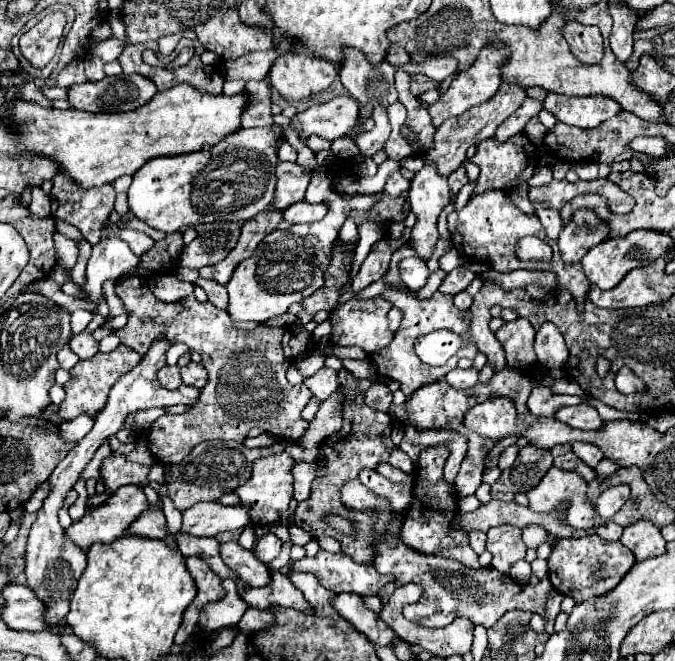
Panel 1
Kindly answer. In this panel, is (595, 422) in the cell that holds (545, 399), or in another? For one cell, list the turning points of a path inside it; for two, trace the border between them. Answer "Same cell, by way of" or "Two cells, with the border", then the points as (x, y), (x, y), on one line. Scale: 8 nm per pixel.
Two cells, with the border (554, 418), (554, 414), (556, 414), (556, 412), (558, 412), (558, 410), (562, 408), (562, 406), (578, 406), (580, 404), (587, 404)

